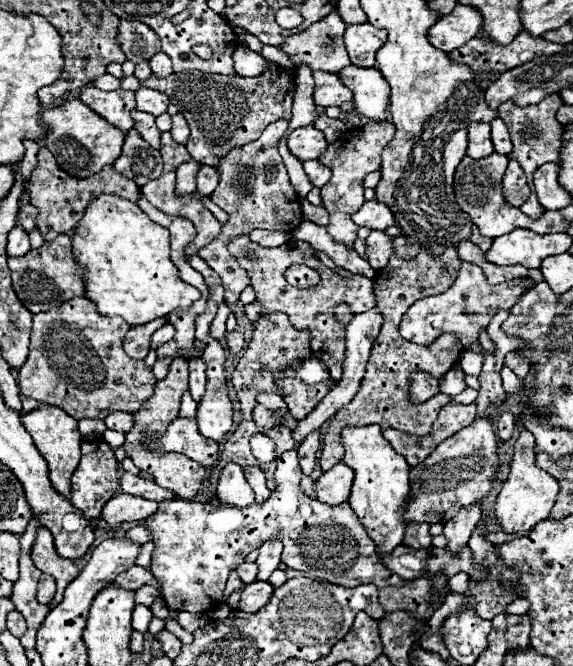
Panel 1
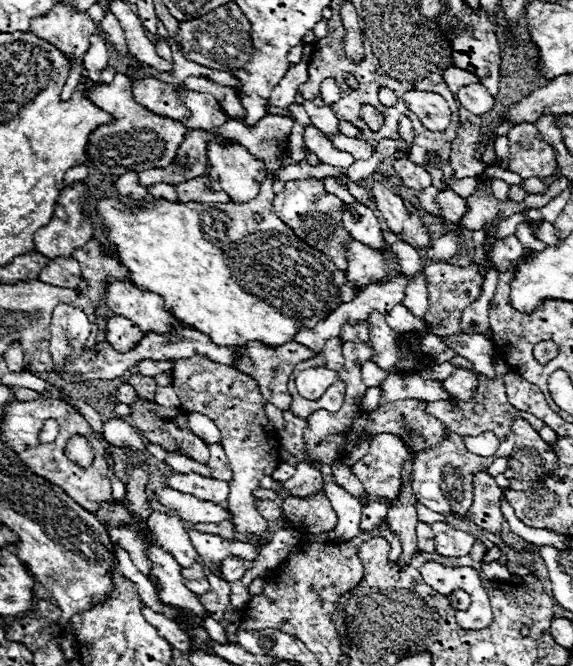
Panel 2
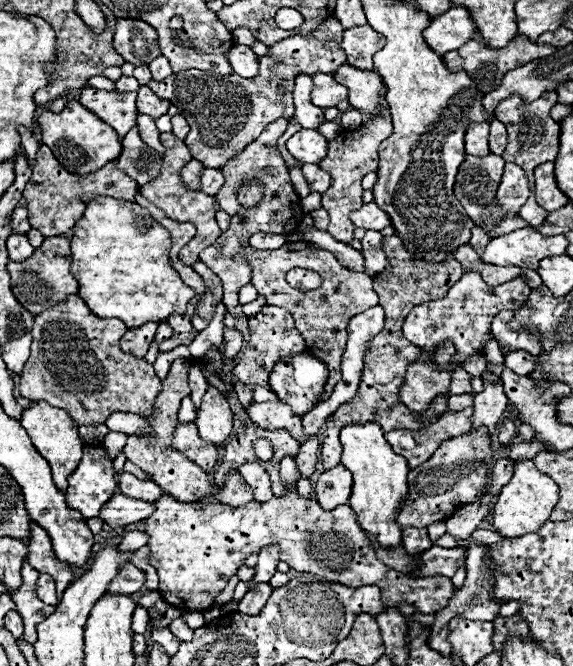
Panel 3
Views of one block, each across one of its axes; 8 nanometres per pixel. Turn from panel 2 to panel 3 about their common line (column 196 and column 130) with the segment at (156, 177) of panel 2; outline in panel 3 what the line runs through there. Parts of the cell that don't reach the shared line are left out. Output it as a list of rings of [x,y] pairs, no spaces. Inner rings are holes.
[[[134,126],[126,138],[122,140],[122,154],[118,158],[118,166],[134,178],[140,186],[146,184],[148,180],[156,178],[160,172],[162,158],[158,156],[156,150],[148,148],[138,134],[138,126]]]

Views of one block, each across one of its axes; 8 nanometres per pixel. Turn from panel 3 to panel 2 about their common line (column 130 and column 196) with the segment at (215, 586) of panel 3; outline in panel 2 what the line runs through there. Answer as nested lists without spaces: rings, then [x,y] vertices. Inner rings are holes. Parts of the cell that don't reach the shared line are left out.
[[[228,514],[228,520],[222,520],[220,524],[192,524],[192,528],[198,532],[204,532],[204,534],[216,534],[216,536],[222,536],[226,540],[236,540],[230,514]]]

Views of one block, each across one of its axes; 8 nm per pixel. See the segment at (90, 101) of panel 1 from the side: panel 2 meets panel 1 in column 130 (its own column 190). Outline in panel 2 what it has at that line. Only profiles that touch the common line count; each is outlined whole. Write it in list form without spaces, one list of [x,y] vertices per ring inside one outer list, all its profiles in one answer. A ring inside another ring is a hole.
[[[178,88],[178,94],[184,102],[184,106],[192,112],[192,116],[184,122],[188,128],[204,128],[204,130],[218,130],[220,124],[224,124],[228,118],[222,114],[220,104],[212,94],[202,92],[190,92],[186,88]]]

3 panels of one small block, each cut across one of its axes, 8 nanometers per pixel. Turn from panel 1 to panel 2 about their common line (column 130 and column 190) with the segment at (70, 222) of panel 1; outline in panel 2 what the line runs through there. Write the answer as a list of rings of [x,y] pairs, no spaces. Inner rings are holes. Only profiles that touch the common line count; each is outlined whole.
[[[206,168],[206,174],[204,176],[178,184],[176,186],[178,200],[180,202],[206,202],[206,204],[228,202],[230,200],[228,194],[224,194],[224,192],[210,192],[206,188],[206,184],[208,184],[208,172],[210,172],[210,168]]]

